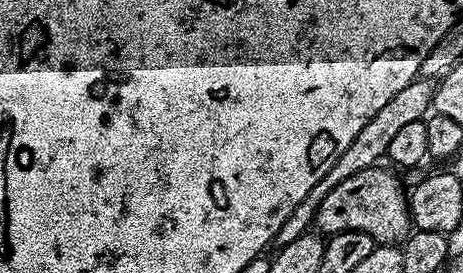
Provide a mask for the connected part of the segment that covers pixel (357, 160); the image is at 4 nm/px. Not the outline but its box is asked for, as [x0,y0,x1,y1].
[275,80,437,246]

